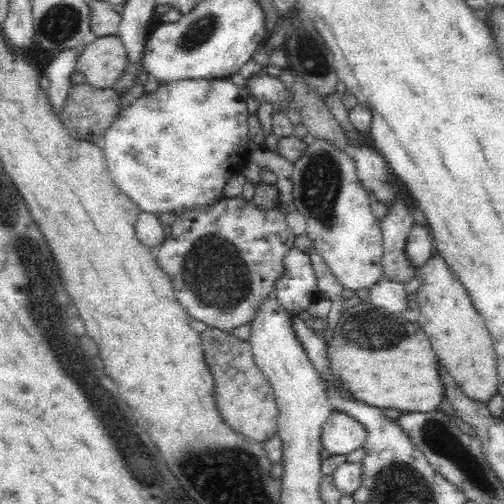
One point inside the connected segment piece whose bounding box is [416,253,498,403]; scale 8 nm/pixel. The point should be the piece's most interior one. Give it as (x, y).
(458, 334)

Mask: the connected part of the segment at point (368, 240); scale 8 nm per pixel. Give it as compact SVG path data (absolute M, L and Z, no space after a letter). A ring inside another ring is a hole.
M310 138L305 154L293 163L291 179L294 197L292 207L298 209L306 219L307 235L314 242L313 247L321 254L342 289L359 291L370 289L375 282L384 279L383 236L379 221L370 209L368 191L362 187L355 165L351 154L340 151L325 140Z

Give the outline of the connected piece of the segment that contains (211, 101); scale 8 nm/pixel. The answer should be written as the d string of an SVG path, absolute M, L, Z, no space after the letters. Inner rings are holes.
M230 78L222 79L206 79L200 80L178 80L176 82L168 82L168 84L161 84L156 92L140 96L137 100L130 102L121 113L118 113L114 122L105 130L101 145L107 161L108 170L114 183L120 187L120 190L128 195L134 201L140 212L154 213L159 215L163 212L176 213L178 216L181 212L192 210L204 205L211 205L224 198L222 189L227 180L238 172L238 169L244 165L248 158L248 115L247 99L250 94L245 87L237 86L230 80Z

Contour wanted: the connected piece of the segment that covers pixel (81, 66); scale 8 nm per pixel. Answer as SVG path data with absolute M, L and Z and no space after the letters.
M102 36L79 53L76 71L83 72L86 84L106 89L115 86L128 65L128 52L120 38Z

